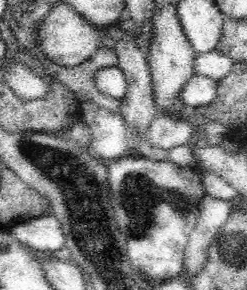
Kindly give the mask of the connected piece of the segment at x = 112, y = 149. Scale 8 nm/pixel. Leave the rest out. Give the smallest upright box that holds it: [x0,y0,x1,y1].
[80,102,133,163]

